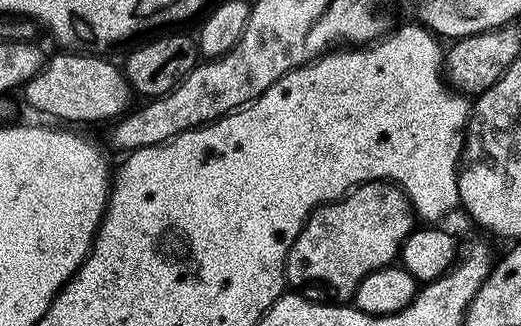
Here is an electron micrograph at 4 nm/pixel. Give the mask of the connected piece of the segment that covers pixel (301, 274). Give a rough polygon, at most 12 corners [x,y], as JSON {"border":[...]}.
{"border":[[391,182],[321,204],[290,246],[289,285],[348,302],[414,230]]}

